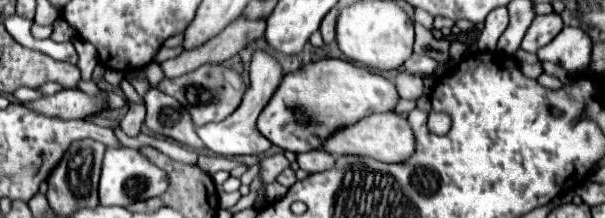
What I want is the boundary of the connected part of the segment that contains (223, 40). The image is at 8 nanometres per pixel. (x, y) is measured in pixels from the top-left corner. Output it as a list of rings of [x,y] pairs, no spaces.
[[[238,18],[230,26],[224,28],[222,34],[208,40],[208,44],[202,44],[192,50],[184,50],[178,58],[162,62],[164,78],[176,78],[182,76],[200,64],[206,62],[226,62],[234,58],[238,52],[242,52],[250,42],[260,40],[266,30],[266,20],[244,20]]]

